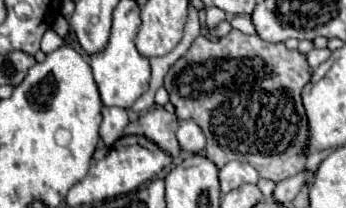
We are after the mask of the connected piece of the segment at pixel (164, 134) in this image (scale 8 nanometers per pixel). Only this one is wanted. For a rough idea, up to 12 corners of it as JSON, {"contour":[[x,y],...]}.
{"contour":[[159,106],[125,128],[177,158],[175,114]]}

